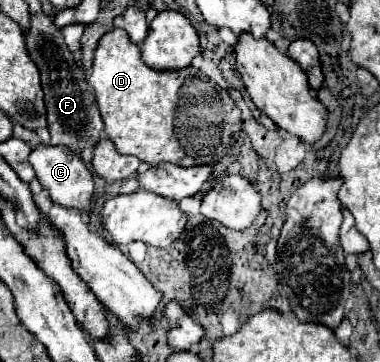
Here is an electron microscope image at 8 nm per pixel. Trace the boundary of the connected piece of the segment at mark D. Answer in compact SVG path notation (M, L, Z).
M115 27L99 39L87 81L95 91L105 135L115 143L119 153L135 155L149 165L157 165L161 161L177 165L213 165L223 155L227 155L227 149L237 141L241 133L241 111L235 107L233 99L221 85L217 85L207 75L201 75L195 67L185 67L179 71L147 67L141 61L139 47L127 37L123 29Z

